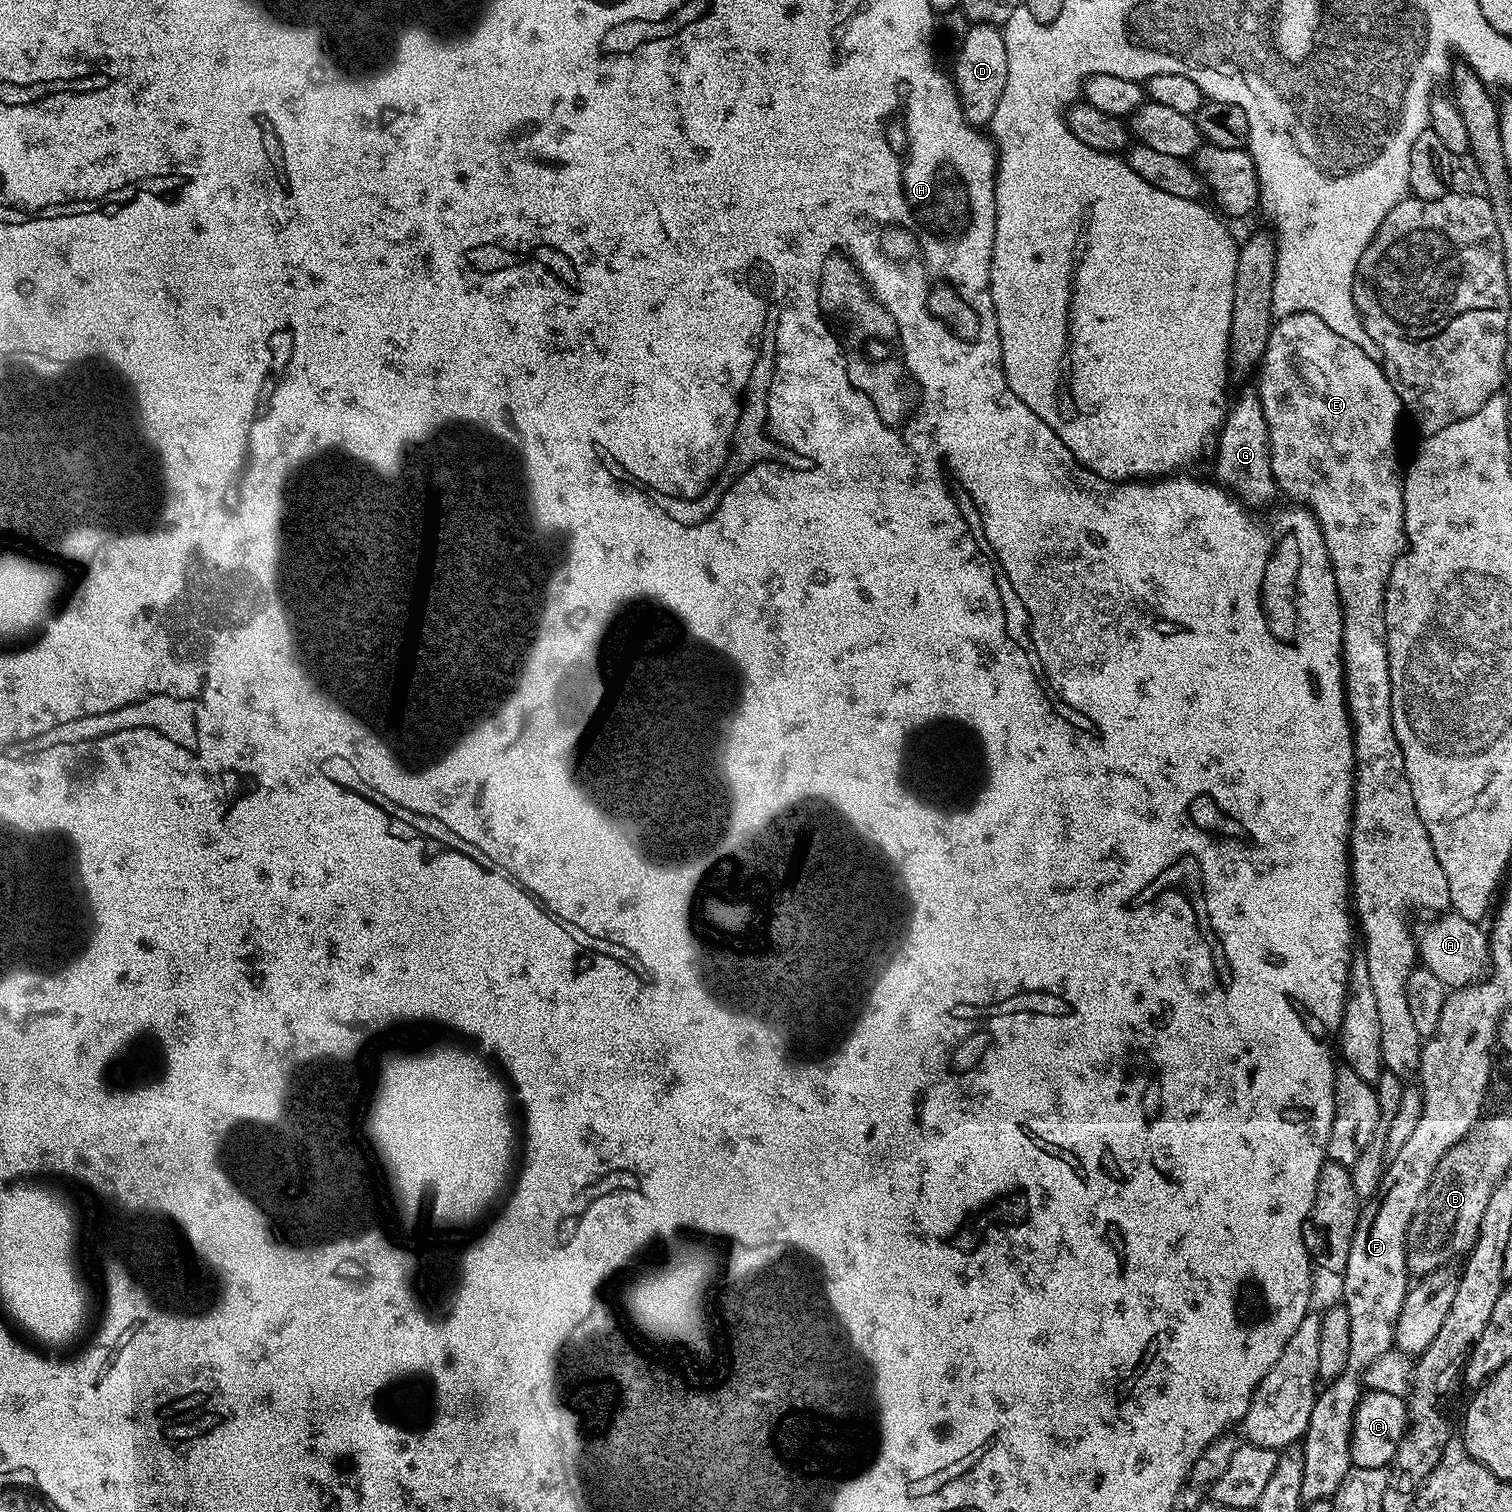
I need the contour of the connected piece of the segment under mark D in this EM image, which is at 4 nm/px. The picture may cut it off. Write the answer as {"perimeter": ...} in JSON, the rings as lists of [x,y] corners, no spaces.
{"perimeter":[[[972,24],[958,46],[960,53],[956,56],[956,65],[950,68],[950,75],[955,83],[964,116],[973,126],[991,125],[994,106],[998,106],[998,98],[1002,98],[1008,73],[1004,33],[995,24]]]}

